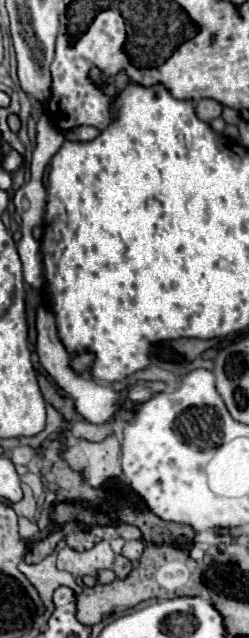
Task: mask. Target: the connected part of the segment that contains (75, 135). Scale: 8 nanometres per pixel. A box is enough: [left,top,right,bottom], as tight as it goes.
[67,128,99,140]

